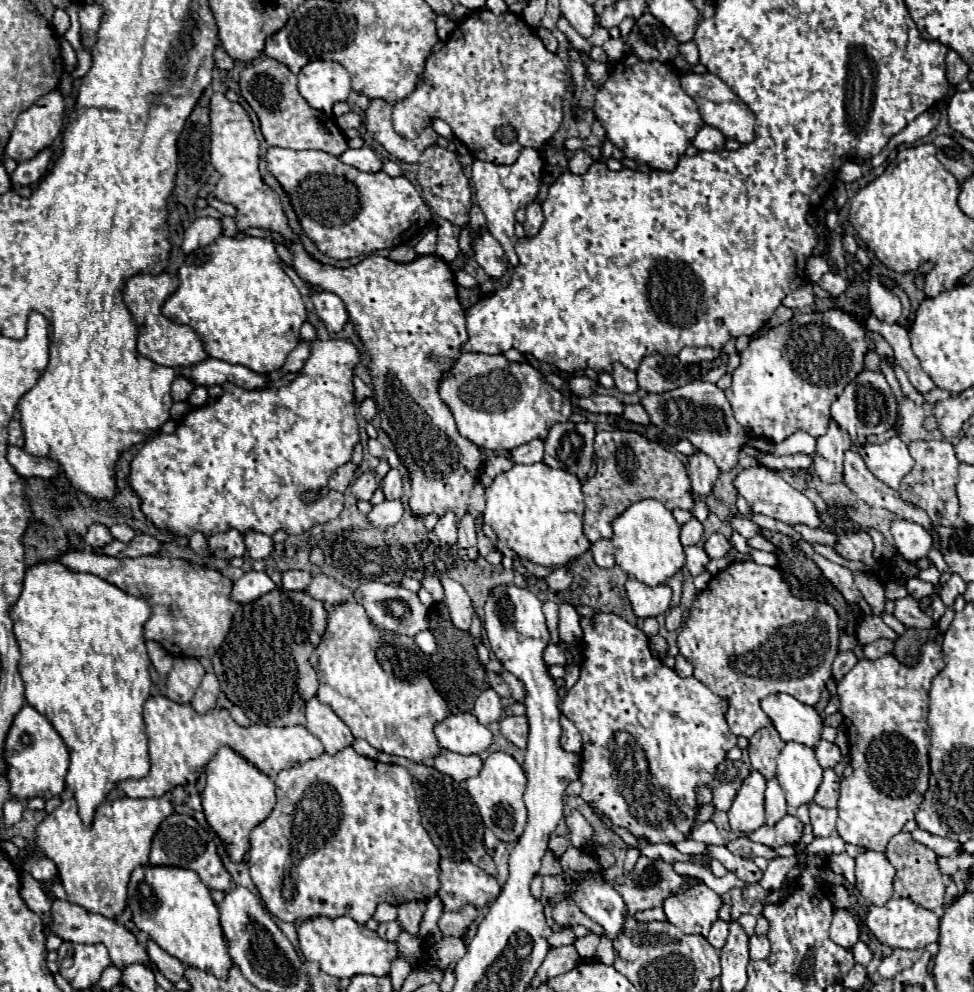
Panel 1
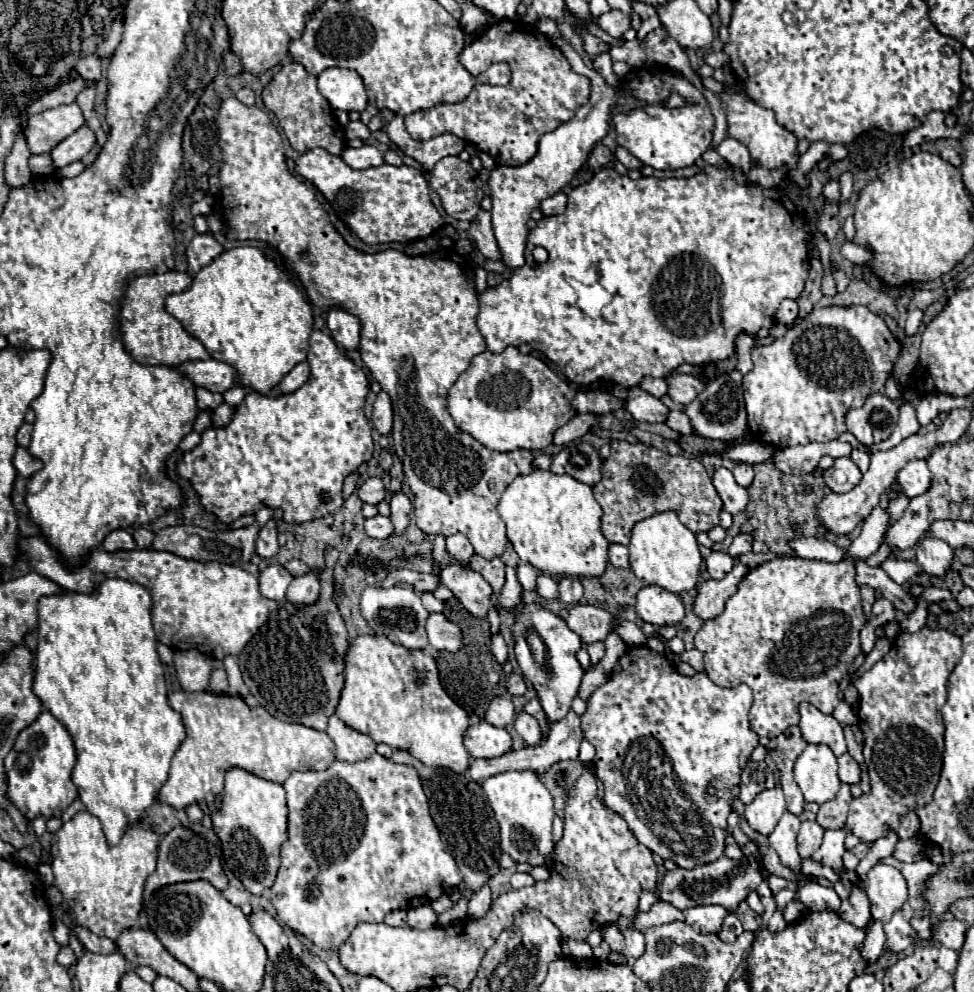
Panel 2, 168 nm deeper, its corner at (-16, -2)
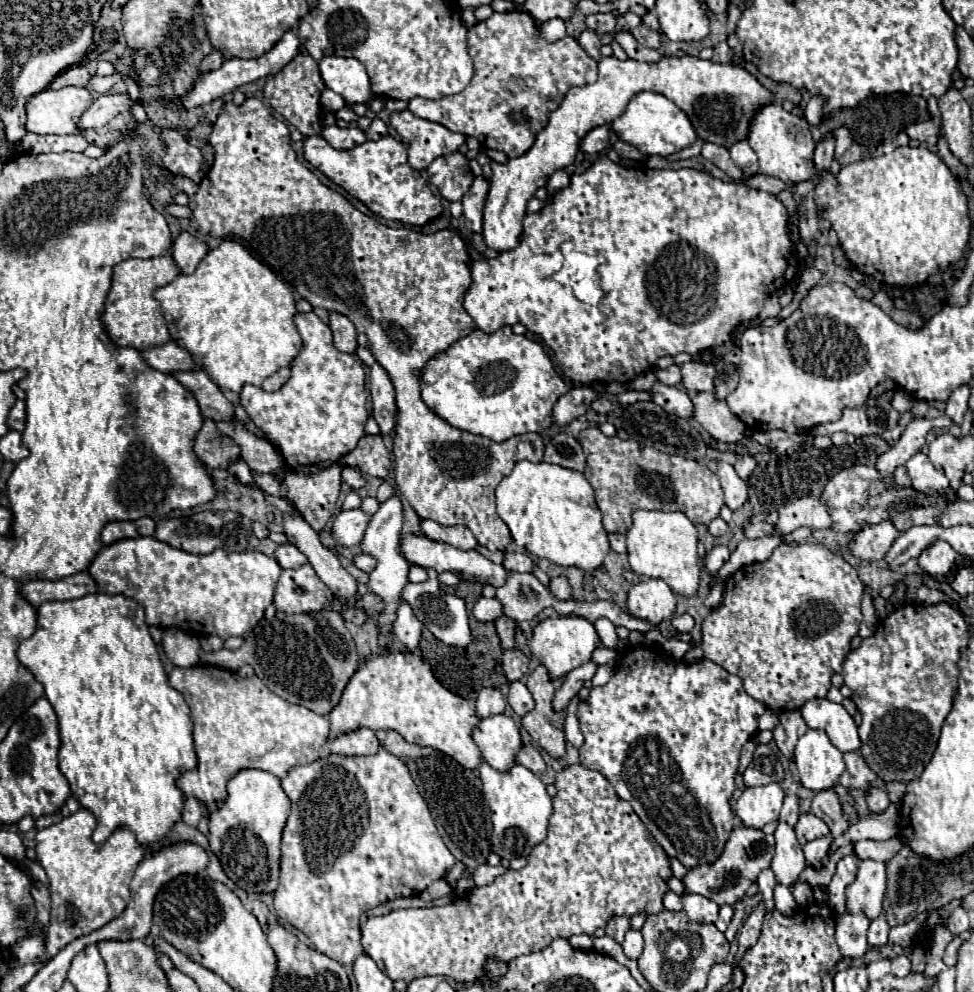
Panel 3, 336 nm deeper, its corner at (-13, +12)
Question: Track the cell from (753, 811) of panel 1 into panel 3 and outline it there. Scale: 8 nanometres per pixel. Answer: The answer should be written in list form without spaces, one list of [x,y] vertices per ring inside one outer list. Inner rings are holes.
[[[777,782],[747,788],[741,798],[737,800],[737,816],[743,820],[745,826],[763,828],[765,824],[779,818],[779,810],[783,804],[785,792]]]

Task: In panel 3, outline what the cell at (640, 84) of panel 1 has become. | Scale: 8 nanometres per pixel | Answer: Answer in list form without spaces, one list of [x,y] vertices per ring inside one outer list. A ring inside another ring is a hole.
[[[661,94],[633,96],[627,110],[619,118],[615,118],[611,126],[621,140],[625,140],[627,144],[633,144],[647,156],[653,156],[653,154],[669,156],[669,154],[681,152],[683,148],[691,146],[697,138],[695,128],[693,128],[691,120],[687,118],[687,114],[681,108],[677,108],[675,102],[671,102],[669,98],[665,98]]]

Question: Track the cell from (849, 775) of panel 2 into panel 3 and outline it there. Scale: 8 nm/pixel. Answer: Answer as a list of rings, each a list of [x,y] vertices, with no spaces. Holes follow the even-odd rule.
[[[845,752],[843,754],[843,762],[845,762],[845,772],[839,778],[839,784],[845,788],[861,788],[861,790],[869,790],[869,786],[879,784],[877,776],[869,770],[869,766],[865,764],[863,756],[859,752]]]

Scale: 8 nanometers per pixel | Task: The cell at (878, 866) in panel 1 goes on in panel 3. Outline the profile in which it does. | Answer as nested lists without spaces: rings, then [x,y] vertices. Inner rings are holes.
[[[863,860],[855,882],[847,888],[847,912],[865,912],[871,920],[883,912],[883,898],[887,890],[887,864],[877,860]]]

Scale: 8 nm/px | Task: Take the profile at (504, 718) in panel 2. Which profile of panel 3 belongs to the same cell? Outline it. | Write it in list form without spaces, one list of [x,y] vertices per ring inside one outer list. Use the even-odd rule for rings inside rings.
[[[483,688],[477,696],[477,716],[487,718],[493,714],[503,714],[507,702],[499,688]]]

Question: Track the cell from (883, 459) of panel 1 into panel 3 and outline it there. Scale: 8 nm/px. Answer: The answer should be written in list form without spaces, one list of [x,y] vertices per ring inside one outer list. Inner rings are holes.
[[[917,452],[911,460],[907,460],[905,468],[913,488],[919,492],[939,492],[943,488],[949,488],[949,480],[945,478],[945,474],[937,472],[923,452]]]

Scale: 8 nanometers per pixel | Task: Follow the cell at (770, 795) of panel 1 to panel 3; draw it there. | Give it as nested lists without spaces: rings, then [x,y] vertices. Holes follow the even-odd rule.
[[[785,820],[777,822],[773,836],[775,836],[775,842],[777,842],[777,852],[773,856],[771,870],[775,872],[775,878],[777,878],[779,884],[791,886],[805,868],[803,850],[797,844],[793,828]]]

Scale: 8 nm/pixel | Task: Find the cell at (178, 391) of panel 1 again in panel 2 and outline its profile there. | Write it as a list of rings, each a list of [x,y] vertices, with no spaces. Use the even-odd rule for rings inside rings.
[[[196,388],[196,402],[200,410],[214,410],[216,406],[220,406],[224,402],[222,394],[214,394],[210,390],[204,388]]]

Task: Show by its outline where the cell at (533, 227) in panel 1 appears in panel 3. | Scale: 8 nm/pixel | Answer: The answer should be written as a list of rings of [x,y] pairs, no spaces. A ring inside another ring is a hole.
[[[557,170],[551,178],[549,178],[549,182],[547,182],[547,194],[549,196],[553,196],[553,194],[557,194],[559,190],[563,190],[565,186],[569,184],[569,174],[565,172],[565,170]]]

